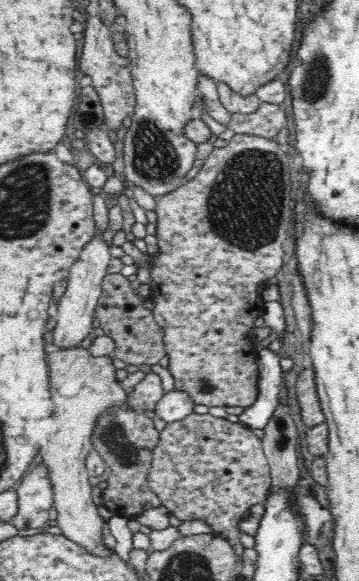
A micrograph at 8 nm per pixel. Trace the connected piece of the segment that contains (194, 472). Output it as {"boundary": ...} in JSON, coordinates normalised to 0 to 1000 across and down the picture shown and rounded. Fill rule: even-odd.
{"boundary":[[[532,711],[510,723],[465,730],[446,744],[440,764],[426,771],[412,831],[412,840],[479,886],[504,897],[568,897],[593,916],[646,935],[666,957],[680,947],[669,929],[666,898],[694,885],[696,873],[716,866],[733,867],[758,842],[752,804],[730,757],[657,721],[607,721],[582,711]]]}

